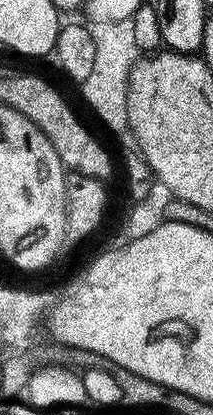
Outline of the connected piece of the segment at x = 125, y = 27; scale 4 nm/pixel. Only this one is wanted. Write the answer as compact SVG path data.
M126 18L122 21L89 22L88 32L95 45L94 66L91 69L91 76L83 80L80 85L87 103L92 110L96 111L97 117L116 137L120 145L120 153L124 157L124 165L128 171L128 187L133 202L146 198L153 178L153 173L142 153L142 147L138 143L137 134L134 133L129 123L129 73L132 72L134 63L142 55L136 22L135 18Z

